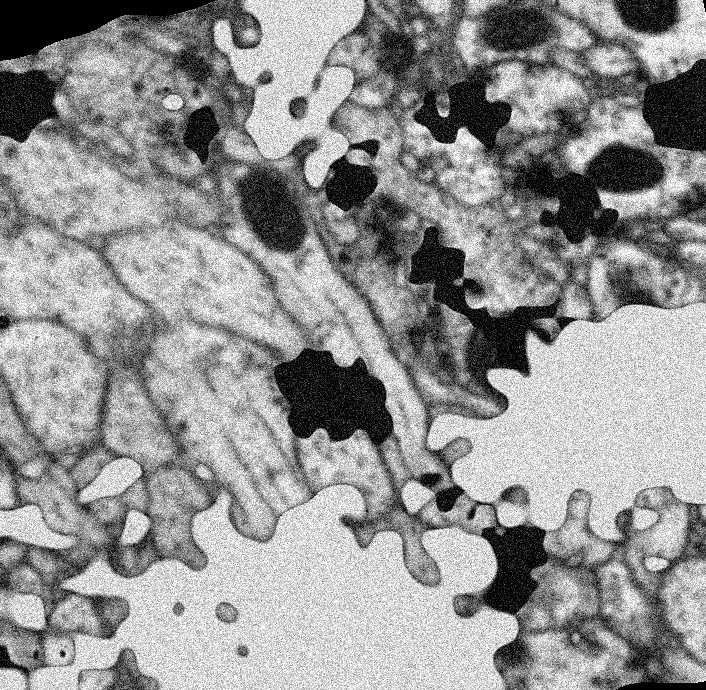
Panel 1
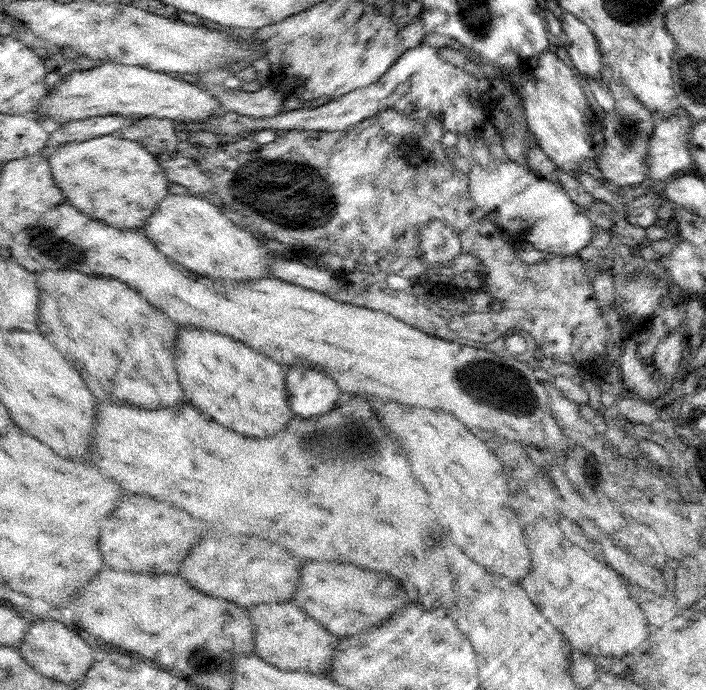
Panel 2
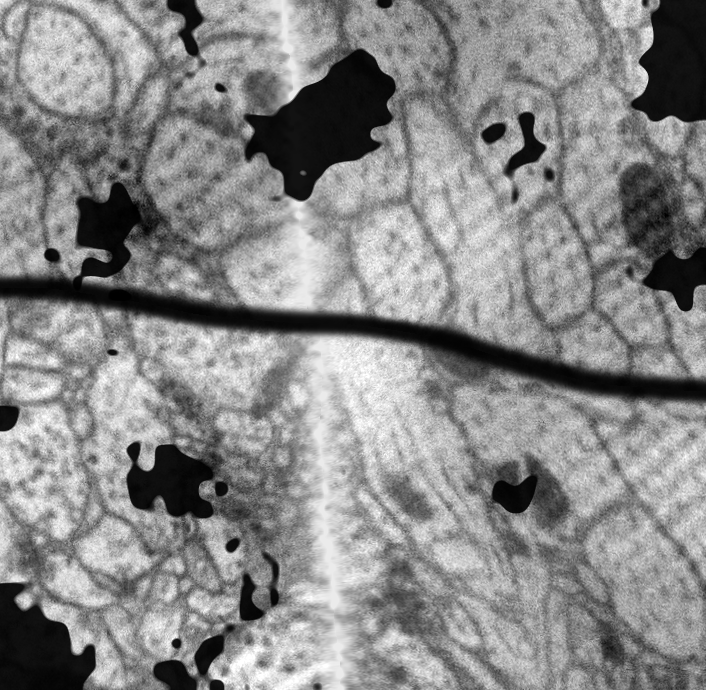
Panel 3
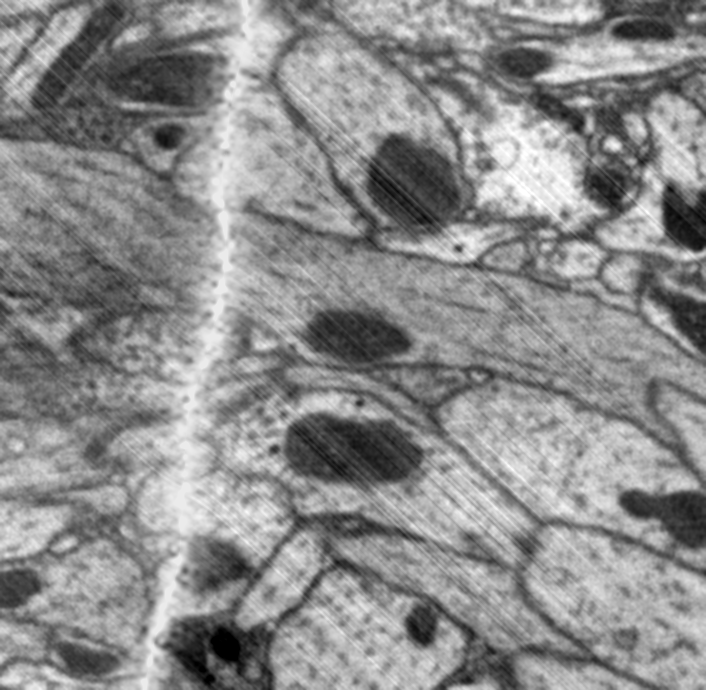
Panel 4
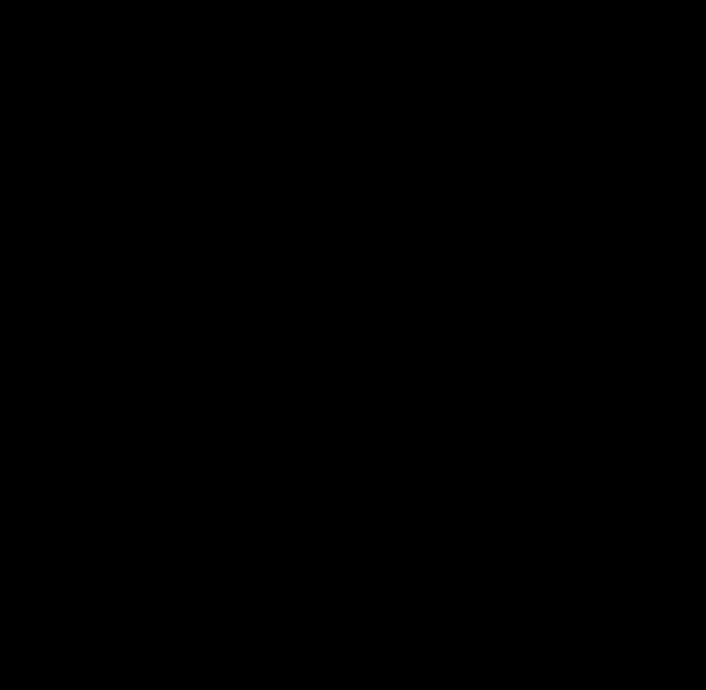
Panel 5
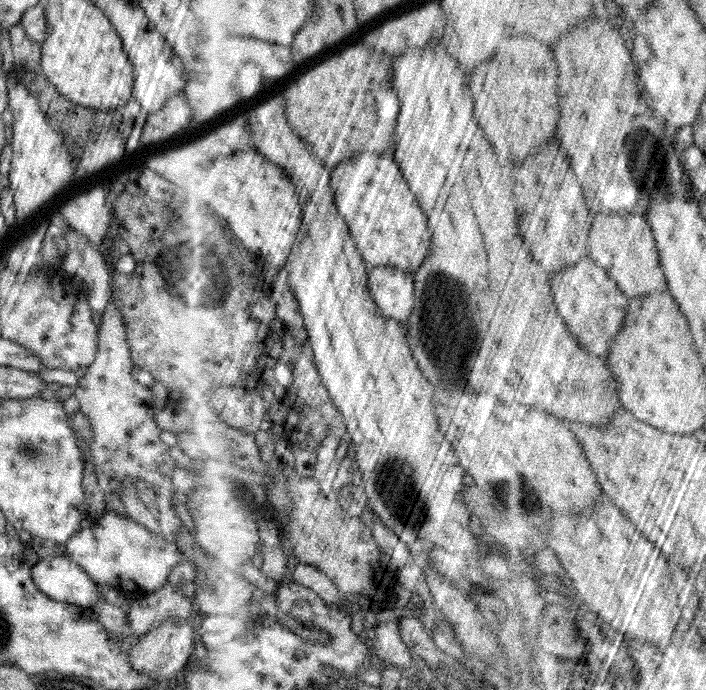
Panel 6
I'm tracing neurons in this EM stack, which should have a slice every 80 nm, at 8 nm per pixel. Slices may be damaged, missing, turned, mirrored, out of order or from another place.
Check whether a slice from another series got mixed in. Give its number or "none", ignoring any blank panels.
4

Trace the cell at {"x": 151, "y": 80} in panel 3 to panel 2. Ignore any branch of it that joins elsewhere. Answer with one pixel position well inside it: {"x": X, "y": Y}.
{"x": 78, "y": 130}

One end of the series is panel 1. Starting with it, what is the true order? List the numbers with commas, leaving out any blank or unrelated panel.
1, 2, 6, 3

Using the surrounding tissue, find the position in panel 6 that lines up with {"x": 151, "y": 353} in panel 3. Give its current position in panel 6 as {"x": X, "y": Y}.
{"x": 141, "y": 357}

